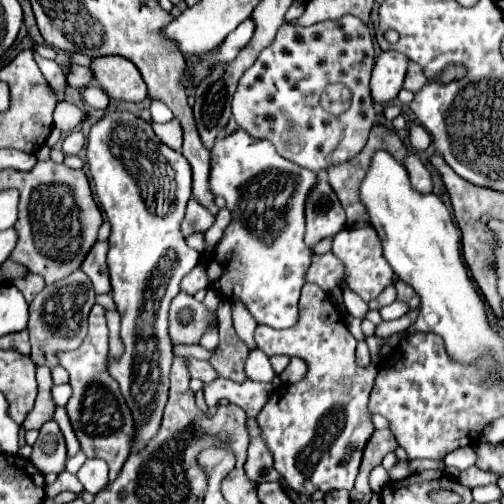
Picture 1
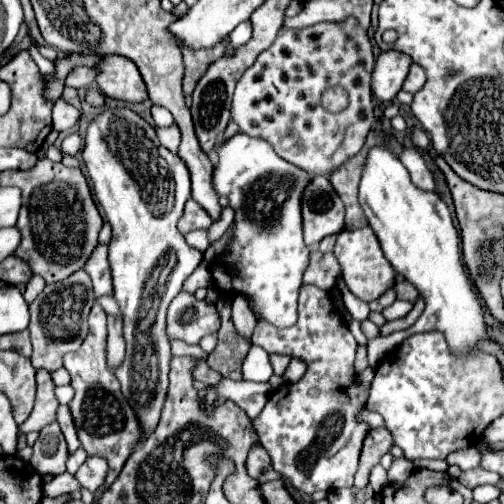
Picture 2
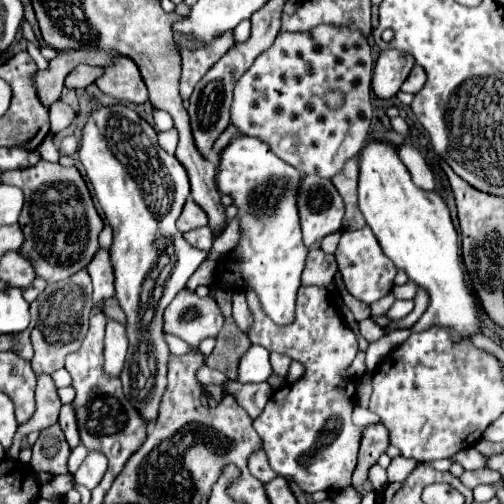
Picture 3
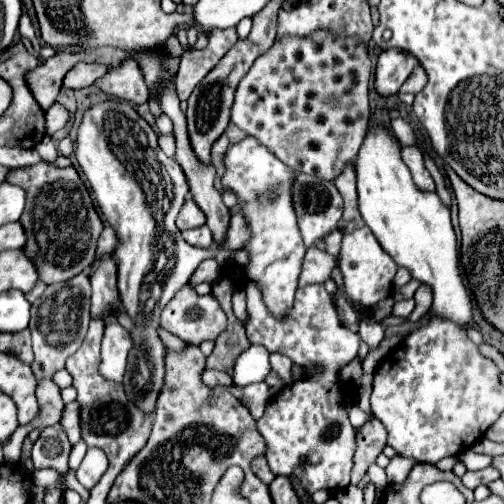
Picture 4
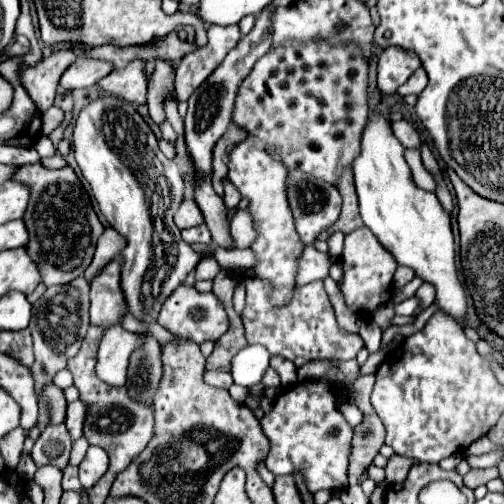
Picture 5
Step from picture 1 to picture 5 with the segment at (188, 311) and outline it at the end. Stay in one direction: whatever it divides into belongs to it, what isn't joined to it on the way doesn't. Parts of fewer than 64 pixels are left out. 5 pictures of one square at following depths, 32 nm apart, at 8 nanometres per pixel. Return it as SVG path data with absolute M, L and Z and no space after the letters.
M178 286L164 300L164 304L160 308L160 314L158 314L158 324L164 326L172 334L180 334L180 336L188 336L188 338L196 340L198 344L204 342L204 340L216 342L230 326L228 314L226 314L222 302L216 298L216 294L198 292L196 288L190 288L190 286Z

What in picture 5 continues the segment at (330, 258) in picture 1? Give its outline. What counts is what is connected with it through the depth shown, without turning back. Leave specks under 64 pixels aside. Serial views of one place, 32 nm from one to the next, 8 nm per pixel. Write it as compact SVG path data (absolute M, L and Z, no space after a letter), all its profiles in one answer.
M306 246L302 256L298 258L298 272L296 272L296 284L304 286L312 280L324 280L328 276L328 254L316 250L314 246Z

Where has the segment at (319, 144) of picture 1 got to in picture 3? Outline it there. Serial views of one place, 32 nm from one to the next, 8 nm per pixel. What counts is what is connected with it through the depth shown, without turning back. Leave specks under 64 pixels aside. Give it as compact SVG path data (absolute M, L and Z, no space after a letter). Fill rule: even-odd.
M324 24L304 34L284 32L238 80L230 110L232 124L268 144L280 160L302 174L314 172L330 180L346 160L360 152L368 138L372 120L370 78L370 44L360 32L336 32ZM328 92L344 94L344 104L336 110L328 108L324 102Z

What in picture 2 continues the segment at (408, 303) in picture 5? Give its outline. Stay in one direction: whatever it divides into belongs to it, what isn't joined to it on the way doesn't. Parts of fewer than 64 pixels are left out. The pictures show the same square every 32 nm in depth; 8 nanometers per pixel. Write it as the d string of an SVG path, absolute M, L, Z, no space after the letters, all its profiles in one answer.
M396 300L392 306L388 306L382 316L386 320L394 320L394 318L404 318L408 312L412 310L412 304L410 302L402 302L402 300Z

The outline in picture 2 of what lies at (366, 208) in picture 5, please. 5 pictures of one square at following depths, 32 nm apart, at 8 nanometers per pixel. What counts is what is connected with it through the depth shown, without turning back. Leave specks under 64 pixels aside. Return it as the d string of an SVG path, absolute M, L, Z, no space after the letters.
M374 146L368 150L366 162L364 162L364 172L360 180L360 206L364 210L364 216L370 228L376 232L380 240L384 256L390 260L394 270L402 274L408 282L412 282L418 288L418 292L426 298L426 308L422 316L416 320L412 328L408 328L408 332L418 334L418 332L428 332L428 330L440 330L444 332L450 348L456 354L466 354L470 350L476 350L476 342L480 338L488 338L486 324L482 318L482 302L478 294L472 292L472 284L460 260L458 232L452 224L452 216L444 200L436 192L424 192L416 188L410 182L410 174L406 166L398 160L398 156L392 150L388 150L386 146Z

